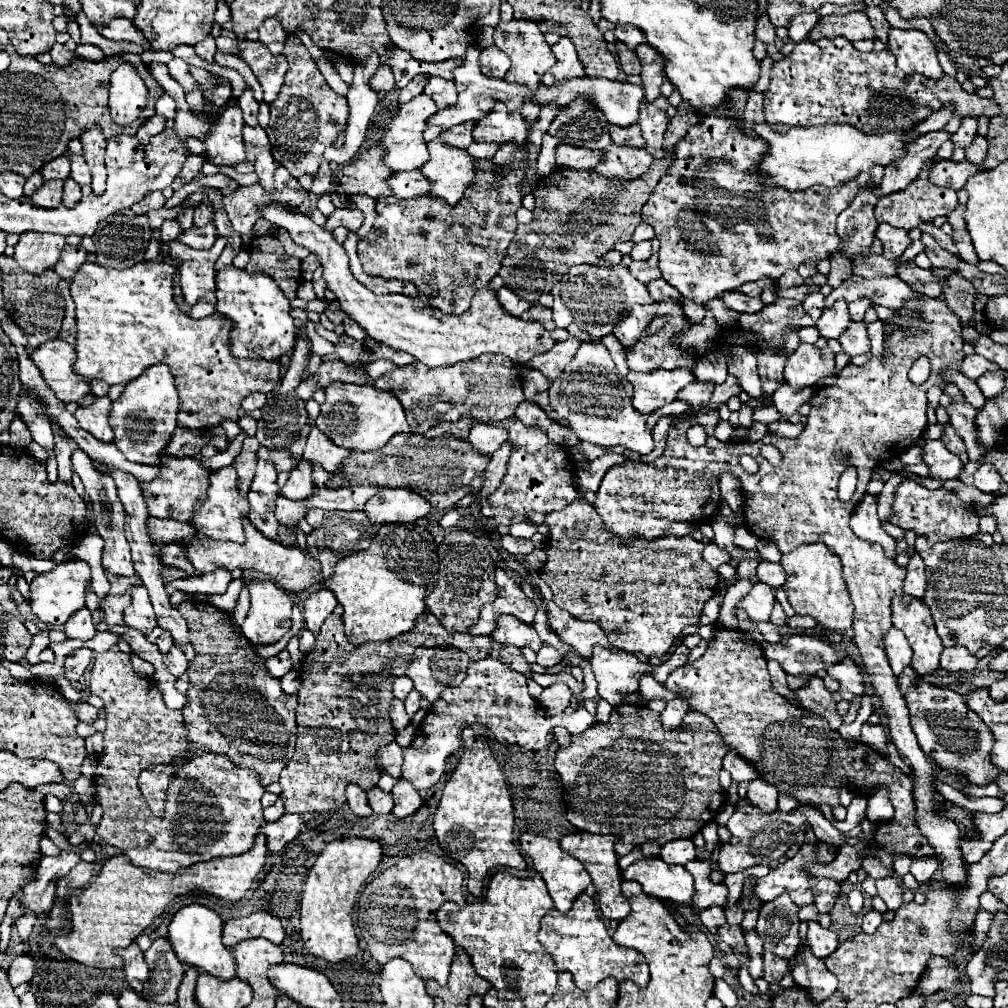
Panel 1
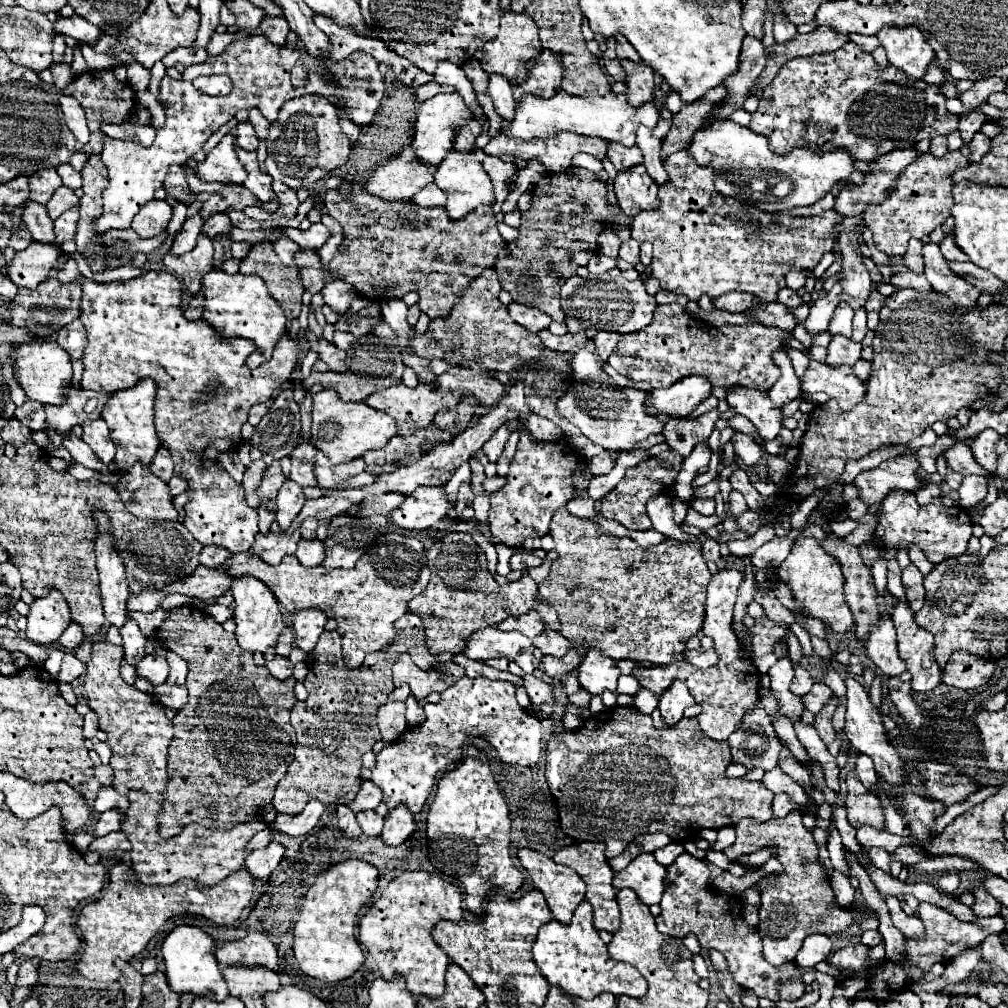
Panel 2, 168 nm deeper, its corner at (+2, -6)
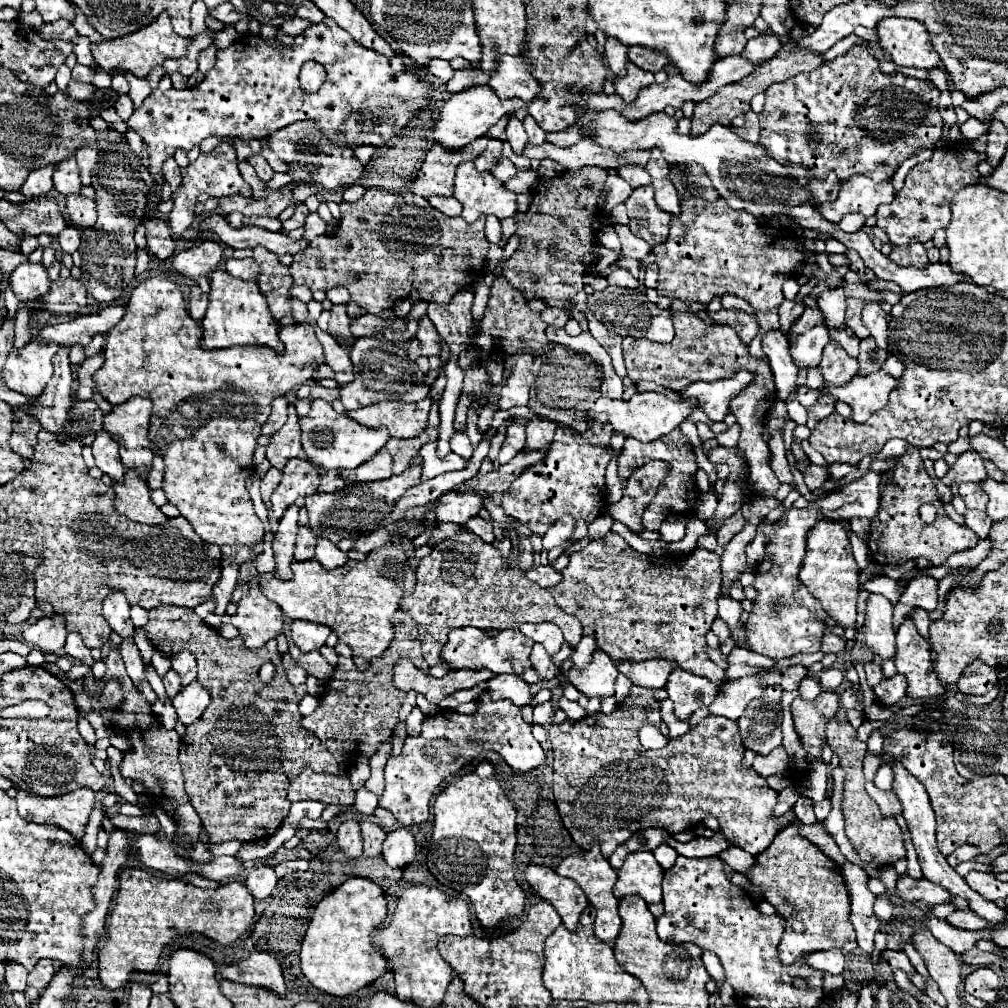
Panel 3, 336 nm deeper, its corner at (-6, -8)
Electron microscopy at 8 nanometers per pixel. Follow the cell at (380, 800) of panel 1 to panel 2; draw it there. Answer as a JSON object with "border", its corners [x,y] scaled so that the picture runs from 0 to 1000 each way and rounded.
{"border":[[[360,804],[360,806],[354,806],[354,815],[358,817],[362,829],[374,829],[374,827],[378,827],[380,810],[376,810],[372,804]]]}

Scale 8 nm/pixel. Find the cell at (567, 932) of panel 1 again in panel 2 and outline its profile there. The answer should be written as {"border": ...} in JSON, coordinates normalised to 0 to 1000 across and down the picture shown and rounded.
{"border":[[[578,893],[571,901],[566,917],[547,913],[537,919],[529,935],[529,952],[545,976],[557,978],[566,988],[588,992],[596,984],[606,984],[610,988],[622,986],[628,990],[642,986],[640,970],[628,958],[612,954],[604,948],[602,937],[598,937],[594,925],[588,919],[588,902],[582,893]]]}

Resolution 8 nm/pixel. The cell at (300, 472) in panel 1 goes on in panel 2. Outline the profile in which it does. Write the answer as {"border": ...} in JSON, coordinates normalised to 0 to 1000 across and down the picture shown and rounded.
{"border":[[[283,476],[283,480],[279,482],[279,486],[275,490],[275,512],[273,512],[279,526],[287,524],[291,514],[299,508],[303,496],[305,494],[301,490],[301,484],[291,476]]]}

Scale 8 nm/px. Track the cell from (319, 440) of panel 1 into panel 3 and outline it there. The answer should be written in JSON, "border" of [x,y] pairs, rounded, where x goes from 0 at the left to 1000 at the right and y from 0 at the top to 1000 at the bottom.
{"border":[[[378,444],[366,458],[348,466],[348,478],[368,478],[368,476],[388,474],[390,472],[388,458],[390,458],[390,454],[386,454],[386,448],[382,444]]]}

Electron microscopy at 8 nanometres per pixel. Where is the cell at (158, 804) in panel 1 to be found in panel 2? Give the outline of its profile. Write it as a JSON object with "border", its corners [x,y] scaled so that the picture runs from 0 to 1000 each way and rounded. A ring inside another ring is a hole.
{"border":[[[191,599],[172,603],[160,619],[158,629],[166,635],[166,643],[178,649],[188,659],[188,696],[180,704],[176,704],[172,712],[174,730],[168,738],[166,756],[168,776],[164,782],[160,808],[156,810],[158,829],[170,831],[188,815],[197,815],[207,821],[227,821],[233,815],[247,813],[251,808],[259,808],[259,802],[271,794],[273,778],[281,772],[291,752],[293,724],[287,716],[287,708],[291,698],[295,696],[295,675],[291,671],[285,675],[271,673],[265,663],[253,659],[249,647],[239,645],[239,641],[235,641],[233,629],[223,627],[221,621],[211,615],[209,609]],[[203,800],[211,800],[213,808],[203,806]]]}

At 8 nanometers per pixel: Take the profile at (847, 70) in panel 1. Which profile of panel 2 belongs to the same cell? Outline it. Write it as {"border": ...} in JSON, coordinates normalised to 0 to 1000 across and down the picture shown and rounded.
{"border":[[[840,42],[836,44],[834,48],[826,50],[826,52],[820,52],[820,54],[807,54],[803,58],[785,58],[773,71],[771,75],[767,77],[767,81],[763,85],[759,85],[757,93],[755,93],[755,101],[753,101],[753,107],[747,111],[747,119],[745,119],[745,129],[751,131],[751,133],[757,133],[763,137],[763,147],[769,149],[771,153],[781,153],[785,151],[785,147],[789,145],[801,145],[801,147],[807,147],[807,149],[813,149],[813,151],[820,151],[820,149],[828,149],[828,147],[838,147],[842,149],[842,153],[846,153],[848,159],[868,159],[870,155],[874,153],[880,153],[884,149],[890,149],[890,147],[904,147],[908,145],[912,139],[916,137],[928,137],[932,133],[943,133],[949,129],[951,125],[951,115],[949,113],[943,113],[938,105],[939,101],[939,95],[934,91],[934,87],[930,83],[920,83],[916,79],[902,79],[894,69],[890,69],[888,65],[878,65],[878,67],[872,67],[866,60],[864,54],[858,54],[856,50],[852,50],[846,42]]]}

